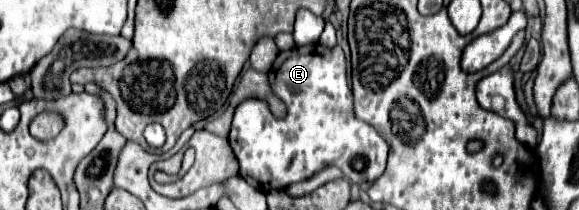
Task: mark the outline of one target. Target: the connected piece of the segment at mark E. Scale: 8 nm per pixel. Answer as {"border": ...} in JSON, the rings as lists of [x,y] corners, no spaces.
{"border":[[[308,44],[308,46],[296,46],[292,50],[280,52],[270,70],[270,86],[278,94],[278,98],[286,102],[288,108],[286,118],[282,120],[274,118],[264,100],[252,98],[252,100],[244,100],[236,108],[232,120],[230,146],[240,162],[240,176],[250,186],[258,190],[288,188],[290,184],[312,176],[316,170],[322,170],[328,164],[338,166],[352,184],[374,182],[378,176],[382,176],[386,168],[388,144],[370,124],[358,120],[354,114],[352,108],[354,100],[348,83],[346,56],[340,46],[324,48],[320,44]]]}

